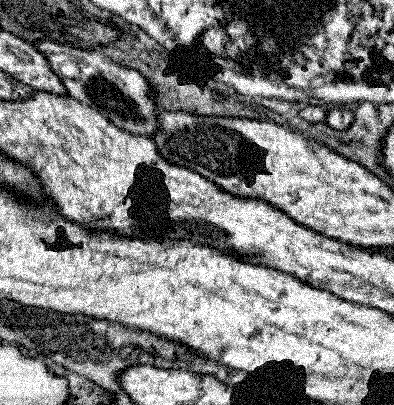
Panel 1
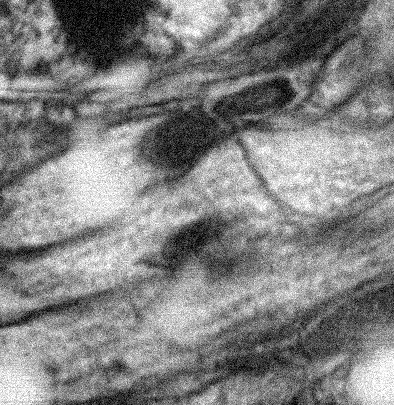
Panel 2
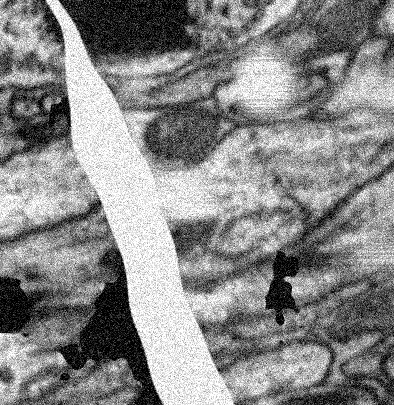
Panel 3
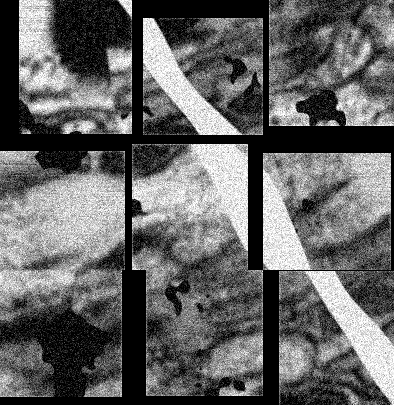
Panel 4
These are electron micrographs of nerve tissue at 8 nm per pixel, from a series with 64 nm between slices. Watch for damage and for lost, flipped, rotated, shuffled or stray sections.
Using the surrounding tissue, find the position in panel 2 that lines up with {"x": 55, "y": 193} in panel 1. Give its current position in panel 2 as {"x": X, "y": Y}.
{"x": 367, "y": 202}

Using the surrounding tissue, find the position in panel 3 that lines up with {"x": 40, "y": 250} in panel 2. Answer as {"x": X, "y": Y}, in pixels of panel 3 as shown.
{"x": 12, "y": 241}

